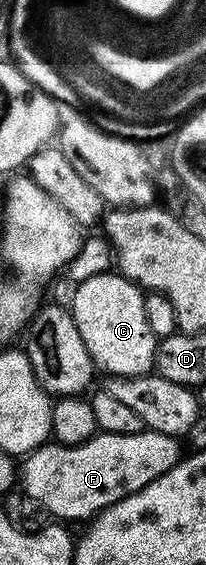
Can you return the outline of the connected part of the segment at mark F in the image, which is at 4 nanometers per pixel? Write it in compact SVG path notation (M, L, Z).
M146 427L142 428L139 433L107 433L104 431L98 431L93 434L91 439L87 439L78 445L58 445L56 443L46 443L44 445L40 445L34 453L28 454L28 456L20 462L19 485L22 485L22 487L25 488L25 493L31 500L38 501L38 503L41 504L51 516L53 516L50 518L60 519L65 523L70 523L69 521L81 521L80 523L85 523L96 517L102 509L106 509L115 503L119 503L127 495L131 495L143 487L147 487L147 483L151 483L155 479L159 479L159 475L163 475L167 471L171 471L171 467L175 467L177 462L182 460L183 452L181 453L181 443L182 442L178 440L178 438L173 437L170 434L161 434L157 430L151 430Z

